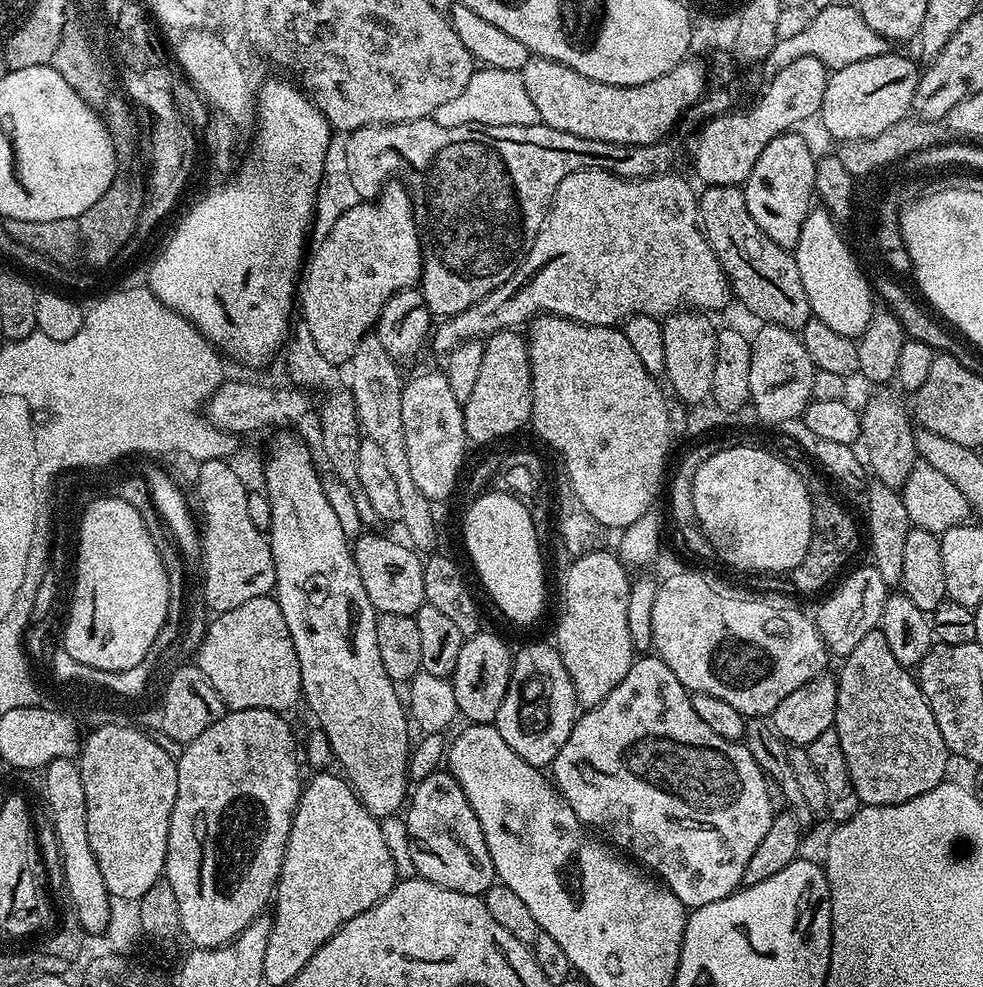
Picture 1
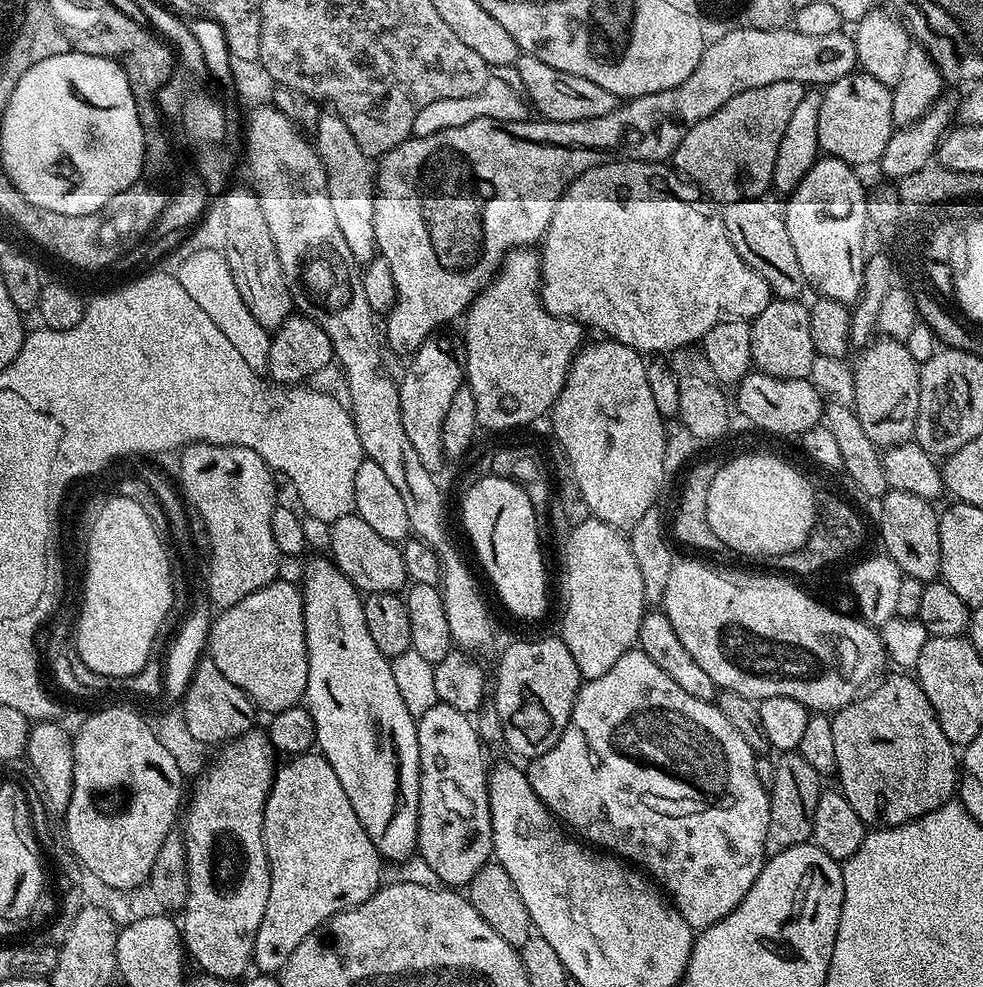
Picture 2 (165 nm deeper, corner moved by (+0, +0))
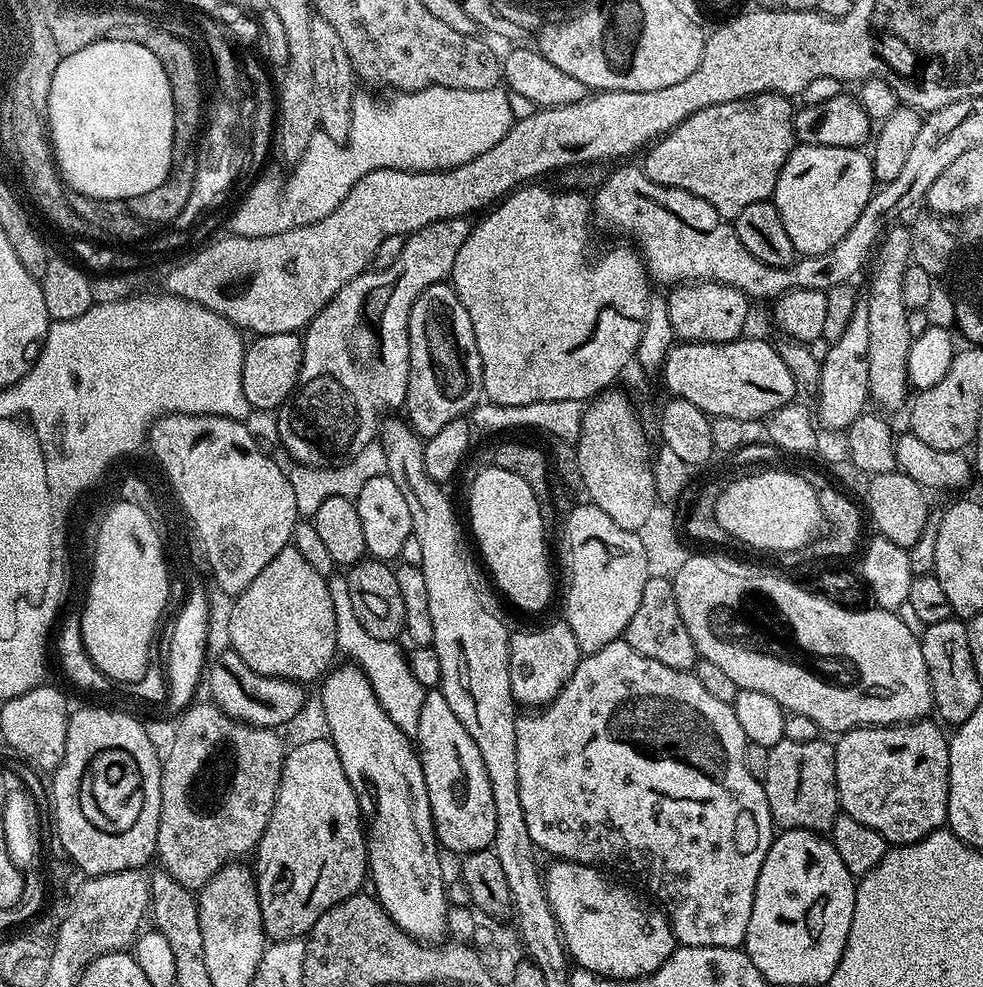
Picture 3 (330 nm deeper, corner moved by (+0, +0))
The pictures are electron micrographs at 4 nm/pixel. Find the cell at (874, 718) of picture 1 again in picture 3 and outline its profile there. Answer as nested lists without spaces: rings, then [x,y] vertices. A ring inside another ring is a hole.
[[[925,718],[895,726],[851,728],[848,732],[839,733],[834,740],[834,747],[836,749],[834,770],[836,771],[836,789],[840,795],[840,807],[843,815],[854,818],[854,822],[862,822],[862,826],[870,826],[870,830],[882,834],[882,838],[892,846],[913,844],[922,838],[926,838],[932,832],[936,832],[939,828],[945,827],[948,822],[948,767],[950,766],[950,754],[948,753],[948,736],[943,730],[945,731],[935,719]]]

